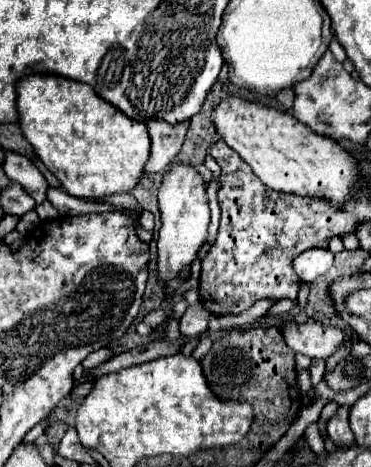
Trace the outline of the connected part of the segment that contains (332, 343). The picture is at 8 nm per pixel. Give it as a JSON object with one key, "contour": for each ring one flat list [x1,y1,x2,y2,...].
{"contour":[[308,319,306,323,284,321,278,325,278,329,282,331,284,341,288,343,290,349,314,359,326,359,328,355,332,355,348,335,338,327,318,323,312,319]]}

